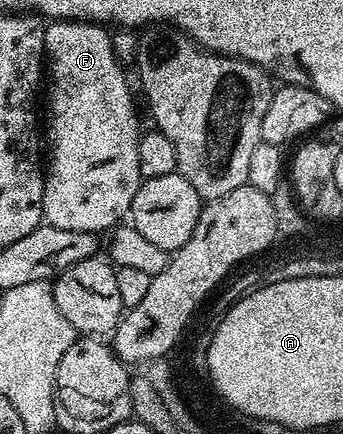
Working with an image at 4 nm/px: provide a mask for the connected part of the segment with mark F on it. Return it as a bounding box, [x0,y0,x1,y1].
[42,21,144,231]

